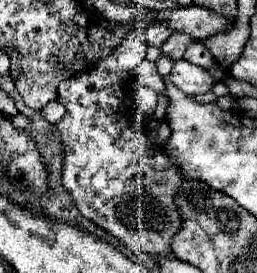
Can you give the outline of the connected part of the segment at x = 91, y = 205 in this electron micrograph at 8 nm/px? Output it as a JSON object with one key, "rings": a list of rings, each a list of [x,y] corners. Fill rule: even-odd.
{"rings":[[[145,28],[129,30],[123,42],[111,52],[111,56],[99,60],[95,66],[95,74],[81,74],[75,78],[67,78],[59,84],[59,102],[67,108],[65,120],[57,122],[57,136],[63,144],[63,186],[71,192],[79,212],[107,230],[111,236],[121,240],[133,252],[145,252],[151,256],[169,256],[171,254],[171,234],[179,230],[179,218],[175,216],[175,184],[179,184],[179,170],[169,168],[169,156],[163,148],[151,146],[149,138],[139,132],[135,124],[129,124],[129,118],[123,110],[123,84],[133,72],[133,68],[145,58],[147,42]],[[95,114],[95,120],[87,120]]]}

